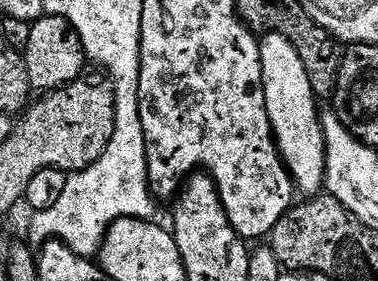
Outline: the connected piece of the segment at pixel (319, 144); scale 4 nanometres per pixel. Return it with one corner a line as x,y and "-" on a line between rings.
276,32
262,36
262,81
264,98
270,119
270,131
286,169
294,179
294,187
303,197
313,198
323,191
326,183
326,139
322,133
319,101
312,90
308,70
292,42

